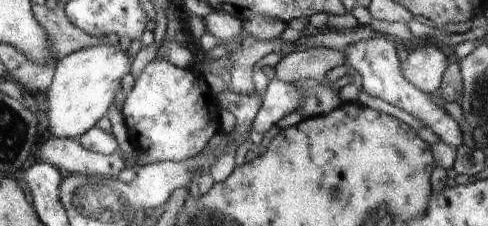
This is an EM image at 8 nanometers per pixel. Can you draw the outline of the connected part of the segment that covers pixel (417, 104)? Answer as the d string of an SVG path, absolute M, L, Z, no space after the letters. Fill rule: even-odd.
M383 37L350 44L345 49L345 64L350 65L360 74L362 90L368 95L378 97L412 115L420 123L424 123L424 126L439 138L439 142L456 149L464 145L463 132L460 130L459 124L452 119L444 108L438 106L432 96L419 91L403 77L400 72L401 62L398 59L395 45L396 43Z

